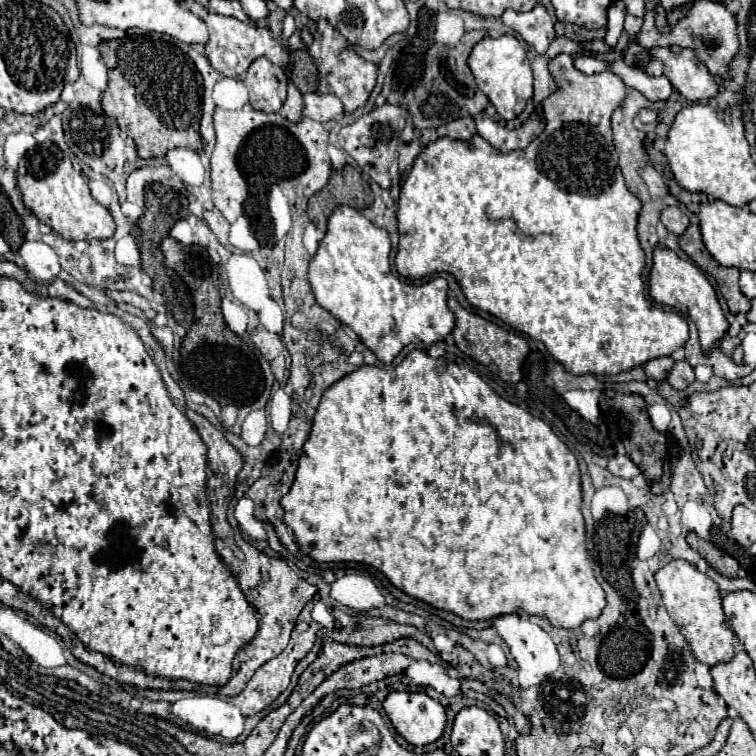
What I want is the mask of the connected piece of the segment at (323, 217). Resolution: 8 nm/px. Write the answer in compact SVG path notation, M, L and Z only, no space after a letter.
M347 166L343 170L333 170L329 184L309 200L307 214L315 222L315 226L325 232L327 218L331 216L331 210L335 210L335 206L351 206L355 210L363 210L371 204L373 192L369 184L365 190L361 174L353 166Z

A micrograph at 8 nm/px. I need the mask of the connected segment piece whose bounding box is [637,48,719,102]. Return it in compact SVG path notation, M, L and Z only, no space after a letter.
M649 48L647 62L637 62L637 66L649 76L665 76L673 88L689 102L713 98L719 88L715 78L709 74L707 66L695 56L693 50L685 48L679 54L669 48Z

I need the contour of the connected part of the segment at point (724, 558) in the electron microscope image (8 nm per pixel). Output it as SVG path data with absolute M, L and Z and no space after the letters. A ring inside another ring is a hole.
M693 532L687 536L687 542L689 542L689 546L691 546L693 550L697 550L697 552L709 562L709 566L713 566L719 574L723 574L723 576L727 576L727 578L737 578L739 564L737 564L735 558L731 558L731 556L725 554L725 552L721 552L721 550L715 548L711 542L699 538L699 536L693 534Z

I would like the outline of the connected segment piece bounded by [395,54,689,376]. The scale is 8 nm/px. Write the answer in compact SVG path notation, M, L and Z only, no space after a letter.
M559 54L551 60L549 70L557 82L557 92L543 100L545 112L545 130L521 150L499 152L479 134L471 140L451 140L437 138L427 144L421 154L415 158L409 176L401 186L401 196L397 204L397 222L399 222L399 250L397 250L397 272L409 280L423 280L429 274L449 272L457 278L463 288L465 298L471 306L489 312L503 320L513 330L519 330L531 338L541 340L551 356L563 364L563 368L571 374L619 374L623 370L631 370L659 356L671 356L677 348L681 348L689 338L689 328L677 312L663 312L653 308L653 302L645 298L643 292L643 270L645 270L645 254L639 246L639 238L635 234L635 218L639 218L639 198L635 198L623 180L623 174L617 166L617 152L611 142L611 112L625 96L625 84L609 70L587 76L573 66L571 54Z

